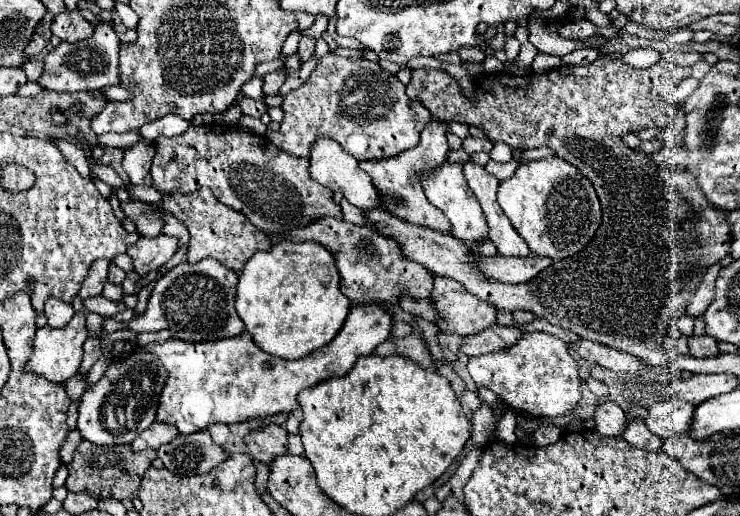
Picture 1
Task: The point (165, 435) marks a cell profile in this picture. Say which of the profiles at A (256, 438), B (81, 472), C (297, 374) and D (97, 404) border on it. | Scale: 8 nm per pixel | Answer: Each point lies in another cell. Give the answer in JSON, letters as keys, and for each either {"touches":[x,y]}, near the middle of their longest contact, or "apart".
{"A":"apart","B":{"touches":[142,449]},"C":{"touches":[169,425]},"D":{"touches":[142,431]}}

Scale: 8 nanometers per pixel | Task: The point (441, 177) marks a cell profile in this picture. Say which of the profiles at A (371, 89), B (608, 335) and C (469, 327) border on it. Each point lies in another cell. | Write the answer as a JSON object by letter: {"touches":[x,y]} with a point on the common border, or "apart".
{"A":"apart","B":{"touches":[455,237]},"C":"apart"}

